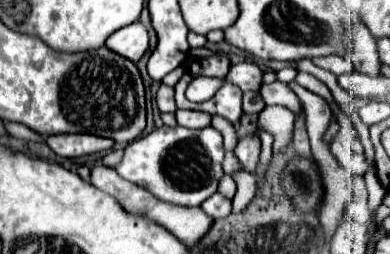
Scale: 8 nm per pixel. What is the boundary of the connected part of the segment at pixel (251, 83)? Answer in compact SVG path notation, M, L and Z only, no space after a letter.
M240 62L234 64L228 72L228 80L236 84L242 92L258 92L262 88L262 70L254 62Z

